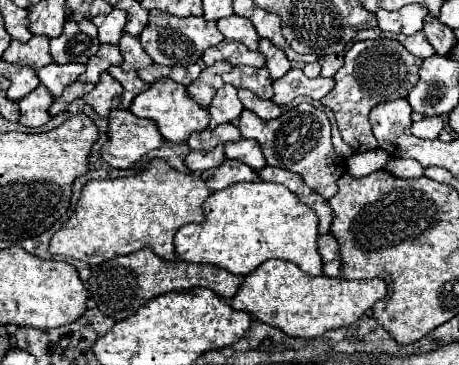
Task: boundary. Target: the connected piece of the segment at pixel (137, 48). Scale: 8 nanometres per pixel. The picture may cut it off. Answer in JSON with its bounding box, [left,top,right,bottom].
[119,32,153,72]

